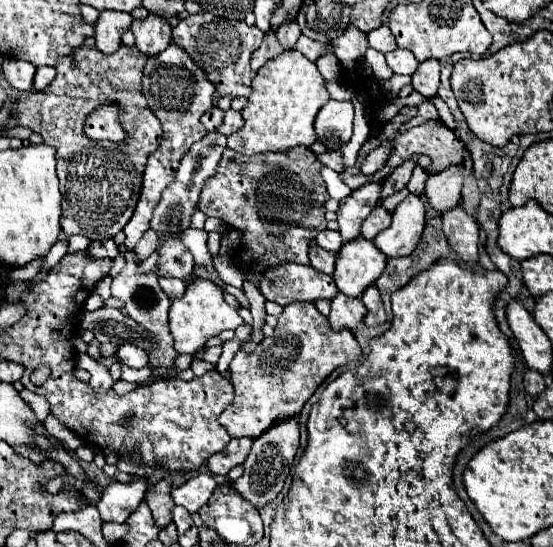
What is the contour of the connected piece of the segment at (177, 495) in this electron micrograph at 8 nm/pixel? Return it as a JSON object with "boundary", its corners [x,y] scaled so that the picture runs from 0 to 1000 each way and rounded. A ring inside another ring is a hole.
{"boundary":[[[353,867],[345,870],[331,888],[316,892],[309,899],[316,921],[338,929],[342,936],[356,936],[363,925],[371,925],[389,896],[392,881],[378,867]]]}

